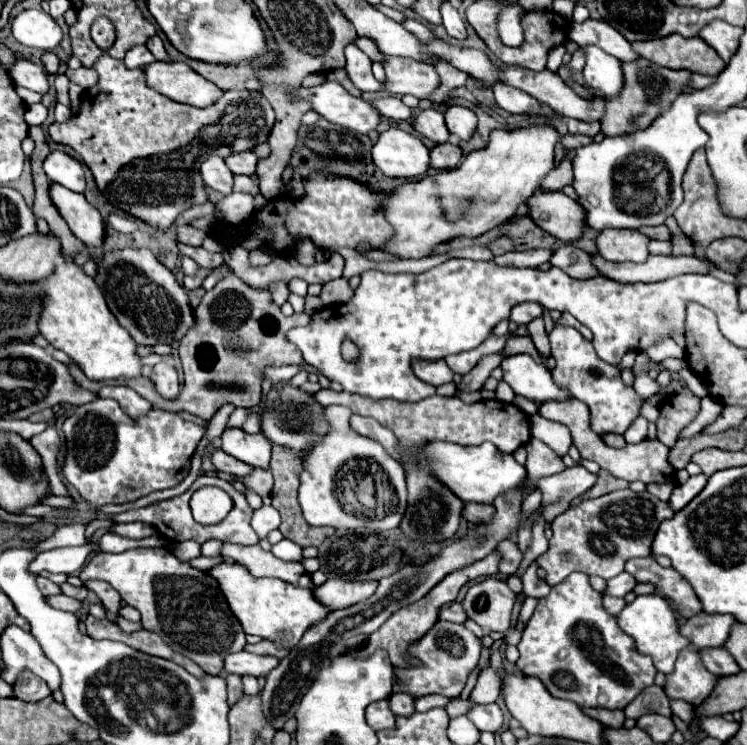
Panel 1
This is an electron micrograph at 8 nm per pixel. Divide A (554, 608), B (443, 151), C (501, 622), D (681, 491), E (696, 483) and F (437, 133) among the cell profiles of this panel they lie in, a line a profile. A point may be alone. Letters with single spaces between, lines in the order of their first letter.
A
B
C
D E
F

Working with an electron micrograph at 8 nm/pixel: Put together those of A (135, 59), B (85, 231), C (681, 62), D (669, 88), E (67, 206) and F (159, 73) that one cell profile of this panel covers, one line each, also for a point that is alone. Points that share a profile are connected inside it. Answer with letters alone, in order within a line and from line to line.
A
B E
C
D
F

